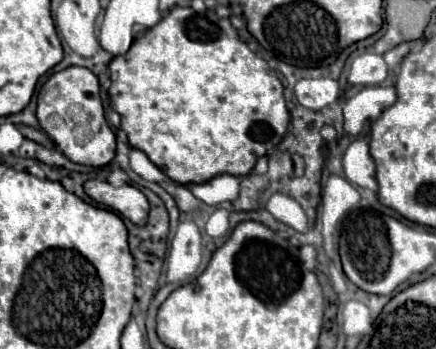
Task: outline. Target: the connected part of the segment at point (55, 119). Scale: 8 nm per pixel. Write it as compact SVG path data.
M68 67L52 73L38 93L36 117L40 129L54 141L54 145L74 163L104 167L114 159L116 137L104 119L102 101L98 95L98 77L86 67Z

